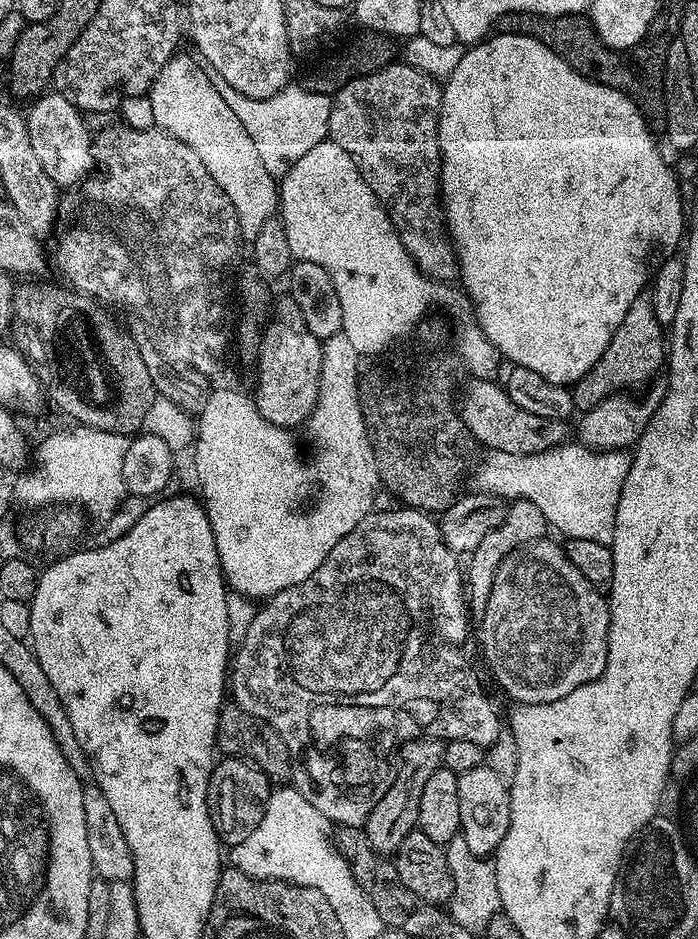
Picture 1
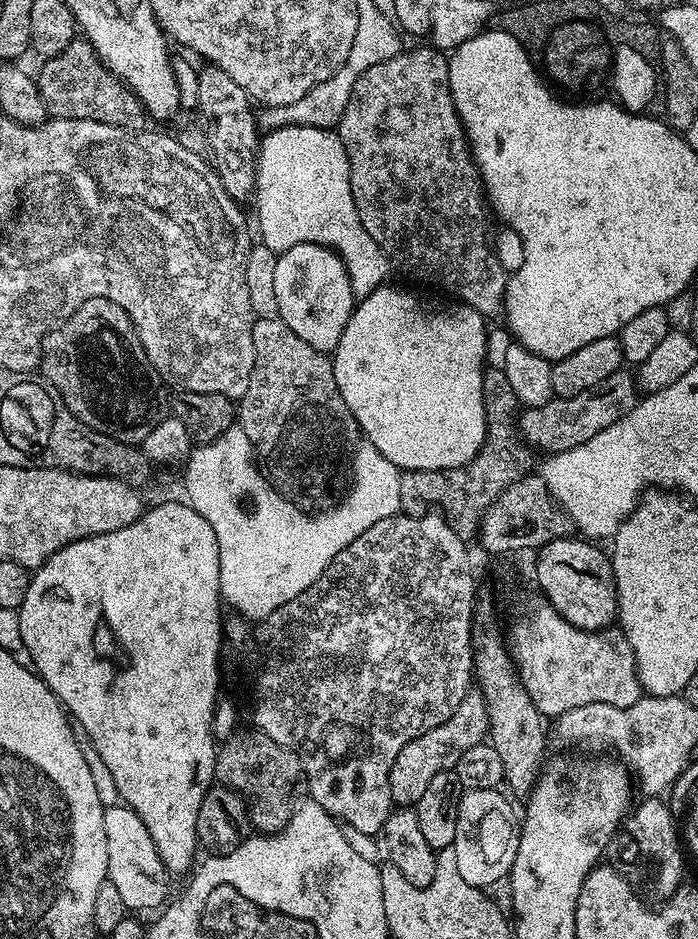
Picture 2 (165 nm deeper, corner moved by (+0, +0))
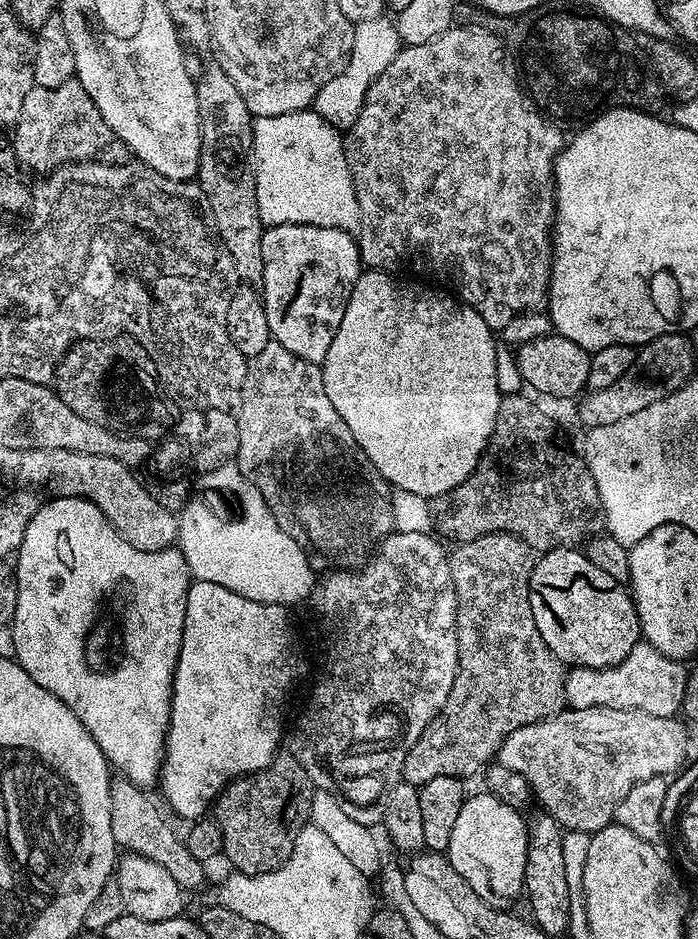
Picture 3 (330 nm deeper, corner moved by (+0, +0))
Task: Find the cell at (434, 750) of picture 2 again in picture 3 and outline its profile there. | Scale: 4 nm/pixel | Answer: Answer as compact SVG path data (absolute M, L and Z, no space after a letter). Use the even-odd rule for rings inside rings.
M495 532L486 534L482 538L474 538L465 544L456 544L451 549L450 559L452 561L452 581L456 591L456 637L458 638L458 674L454 678L454 690L450 690L450 698L446 698L446 706L426 726L426 730L414 742L412 749L406 754L404 759L404 770L402 773L403 783L422 785L430 782L430 778L442 778L443 776L455 776L457 778L469 778L476 771L487 769L493 763L494 757L499 753L502 742L514 730L518 730L527 724L533 724L539 720L544 720L548 716L557 716L565 711L566 701L564 698L564 678L566 675L565 665L553 654L542 642L542 634L538 634L538 626L534 626L534 614L530 610L530 594L528 593L528 583L532 577L532 566L534 563L534 553L532 549L524 545L519 538L512 536L508 532Z

